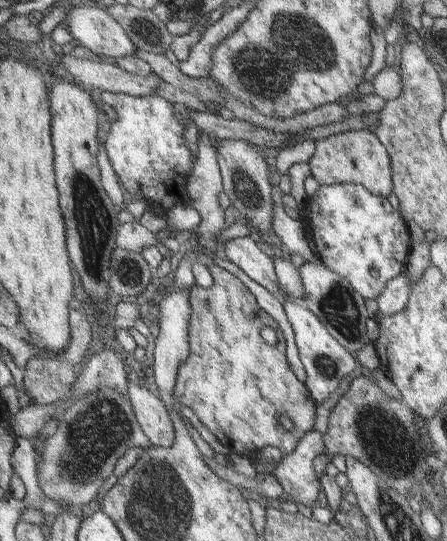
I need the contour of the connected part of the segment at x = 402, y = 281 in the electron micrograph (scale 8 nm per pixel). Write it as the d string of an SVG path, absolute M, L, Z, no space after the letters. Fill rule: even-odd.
M400 273L393 281L389 280L387 287L376 297L377 315L385 317L401 311L407 303L411 288L412 284L406 273Z

